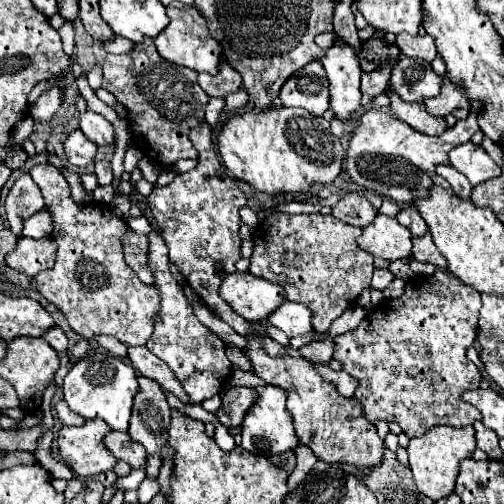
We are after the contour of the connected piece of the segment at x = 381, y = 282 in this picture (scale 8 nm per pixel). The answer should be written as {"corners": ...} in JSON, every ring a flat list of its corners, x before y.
{"corners":[[376,269,372,277,372,287,378,291,384,291,384,287,394,279,394,275,388,269]]}

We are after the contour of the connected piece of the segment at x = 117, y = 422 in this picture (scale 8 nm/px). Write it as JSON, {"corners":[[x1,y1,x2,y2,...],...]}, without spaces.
{"corners":[[90,353,86,355,84,359,76,361,74,367,68,371,68,375,64,377,64,399,68,403,68,407,78,413,80,417,84,419,96,419,100,417,102,421,108,423,110,429,114,431,128,431,128,423,130,423,130,413,132,413,132,399,136,395,136,387,138,387,138,381,136,381,136,371,126,365,124,361,108,355,108,353]]}

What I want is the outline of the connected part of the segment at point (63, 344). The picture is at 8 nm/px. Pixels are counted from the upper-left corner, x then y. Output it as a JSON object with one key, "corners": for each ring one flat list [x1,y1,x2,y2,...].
{"corners":[[50,327,50,329,42,335,42,339,44,339,50,347,54,347,58,353,62,353,62,351,68,349,68,339,66,339,66,335,64,335,64,331,62,331,60,327]]}

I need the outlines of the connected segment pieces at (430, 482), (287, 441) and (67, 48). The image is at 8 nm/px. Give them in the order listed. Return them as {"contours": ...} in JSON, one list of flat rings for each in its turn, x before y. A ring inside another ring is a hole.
{"contours":[[[432,427,430,431,426,431,422,437,410,439,408,445,408,455,410,455,410,469,414,475,414,483,418,487,418,491,426,497,430,497,432,501,446,497,454,491,454,483,458,477,458,463,460,459,472,457,476,449,476,441,474,441,474,427]],[[262,385,262,387,254,387,256,391,256,401,252,403,252,407,246,411,244,421,240,425,240,433,242,433,242,447,246,451,252,451,256,455,278,455,284,451,292,451,298,447,298,437,294,433,294,423,292,423,292,415,286,411,286,395,284,391,280,391,278,387,272,385]],[[66,21,64,27,58,31,64,43,64,53,68,53,68,57,72,57,72,49,74,49,74,27,72,25,74,25,72,21]]]}

